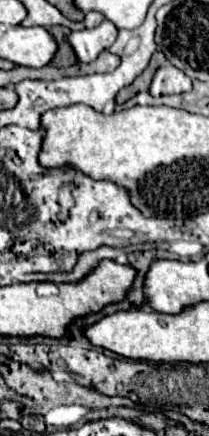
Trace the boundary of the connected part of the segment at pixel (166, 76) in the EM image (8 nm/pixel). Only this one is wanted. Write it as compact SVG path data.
M168 63L156 71L150 85L150 95L160 97L160 95L172 95L172 93L186 93L190 89L192 89L190 77Z

